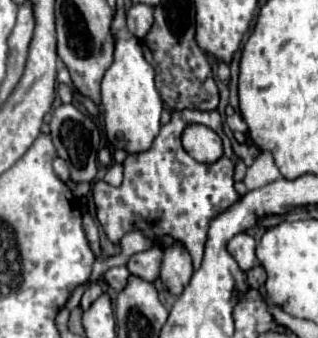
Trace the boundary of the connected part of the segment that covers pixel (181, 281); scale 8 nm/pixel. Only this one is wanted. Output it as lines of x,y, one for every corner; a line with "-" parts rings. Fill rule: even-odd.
173,241
173,245
163,249
161,263
161,281
171,291
171,295
181,295
181,291
189,285
193,275
191,255
181,241

